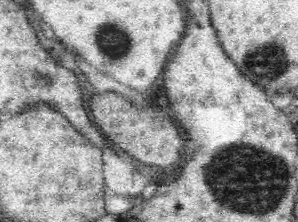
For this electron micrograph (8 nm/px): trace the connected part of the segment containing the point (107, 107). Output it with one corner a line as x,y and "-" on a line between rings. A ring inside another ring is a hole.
94,93
89,102
89,114
105,137
128,159
146,166
168,168
180,159
178,151
184,143
182,133
172,122
167,109
152,109
147,100
144,103
146,107
137,109
130,100
118,93

